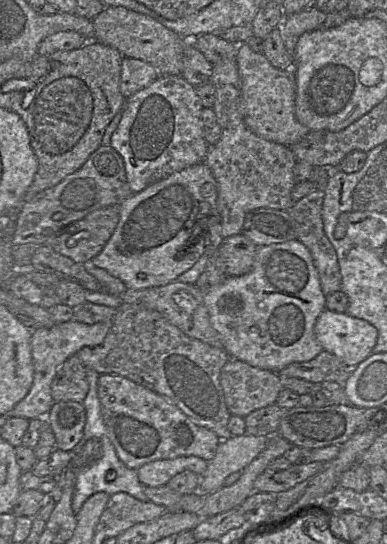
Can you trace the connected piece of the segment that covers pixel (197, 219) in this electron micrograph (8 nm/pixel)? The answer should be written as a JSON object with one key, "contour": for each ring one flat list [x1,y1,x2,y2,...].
{"contour":[[204,162,149,185,120,204,116,229,90,263,120,279,128,290,159,287,176,281,203,254,209,259,223,239,217,197,217,182]]}

